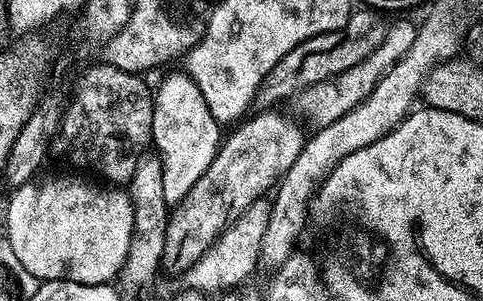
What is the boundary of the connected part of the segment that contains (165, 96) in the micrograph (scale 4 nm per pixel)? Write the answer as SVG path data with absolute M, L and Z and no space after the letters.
M187 73L180 74L169 76L158 91L156 88L151 121L151 143L162 161L163 197L170 205L184 202L191 193L192 186L211 165L223 142L222 124L211 117L207 101L203 101L203 95L199 93L199 87Z

